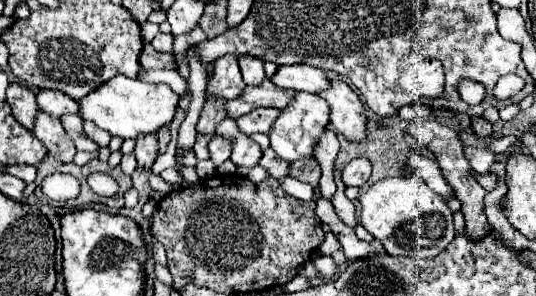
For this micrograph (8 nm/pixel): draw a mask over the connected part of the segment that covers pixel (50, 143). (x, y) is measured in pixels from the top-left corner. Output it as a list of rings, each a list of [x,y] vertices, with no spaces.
[[[38,108],[32,134],[48,148],[48,154],[52,154],[54,158],[58,158],[62,162],[72,162],[76,148],[74,148],[74,142],[70,140],[70,136],[64,132],[58,118],[54,118]]]

